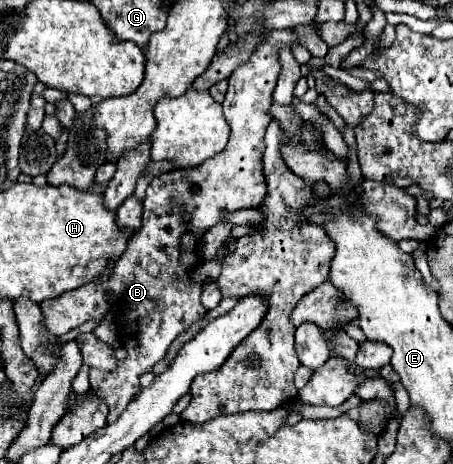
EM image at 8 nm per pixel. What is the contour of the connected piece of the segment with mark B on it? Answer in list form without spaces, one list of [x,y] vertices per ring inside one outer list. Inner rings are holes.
[[[273,30],[269,40],[257,48],[247,64],[237,68],[229,76],[229,90],[223,100],[223,114],[231,126],[229,144],[217,156],[205,160],[193,170],[173,170],[165,176],[153,178],[143,200],[143,224],[129,240],[129,248],[117,260],[111,276],[103,282],[89,282],[81,288],[41,302],[45,326],[55,336],[63,336],[81,324],[91,320],[103,320],[109,314],[109,294],[117,302],[119,316],[119,342],[127,350],[127,358],[111,372],[91,370],[91,388],[109,406],[107,422],[115,422],[127,404],[141,392],[139,376],[151,372],[153,366],[167,354],[171,342],[187,330],[199,318],[205,318],[207,310],[201,303],[202,285],[193,282],[193,270],[199,266],[181,264],[181,236],[203,234],[215,226],[227,212],[259,208],[267,182],[263,176],[263,150],[265,130],[271,122],[269,106],[275,90],[277,76],[281,72],[277,52],[281,46],[297,44],[295,30]],[[183,212],[191,214],[189,222],[183,222]]]

